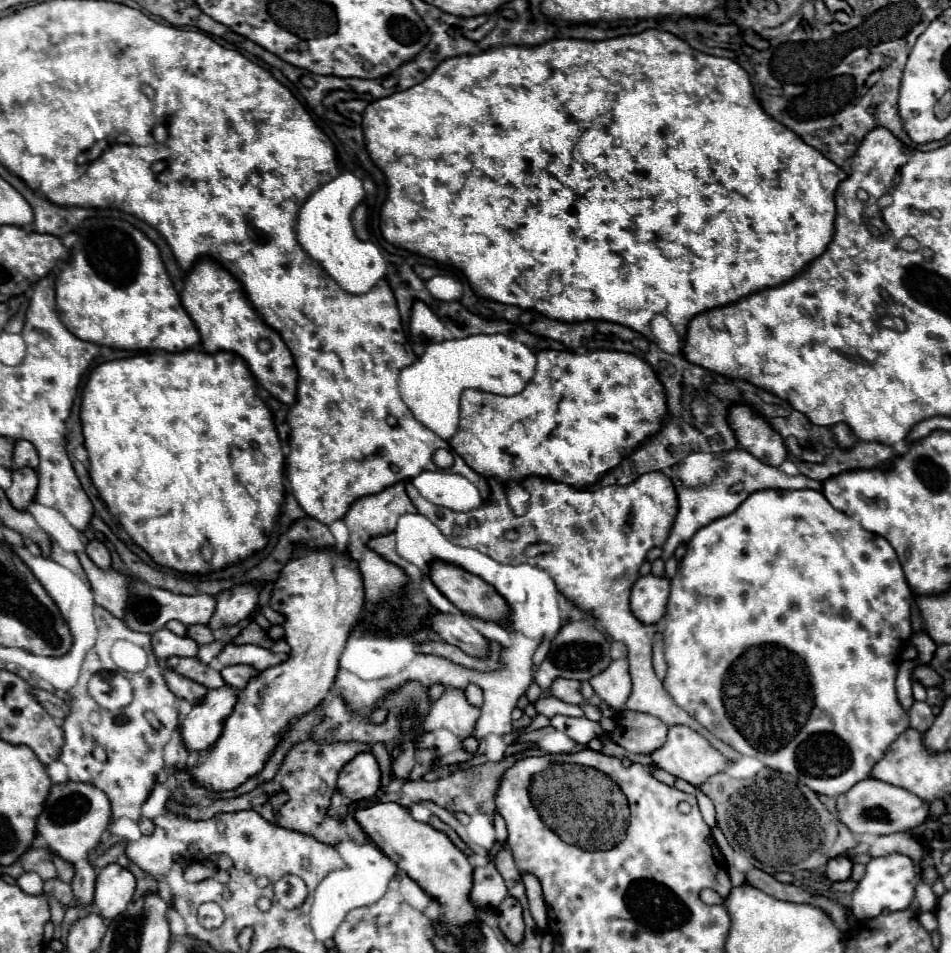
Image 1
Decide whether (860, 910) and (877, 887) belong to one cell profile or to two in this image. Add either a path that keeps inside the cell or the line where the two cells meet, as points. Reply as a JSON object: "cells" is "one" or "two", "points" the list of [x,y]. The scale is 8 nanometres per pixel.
{"cells":"one","points":[[865,896]]}

